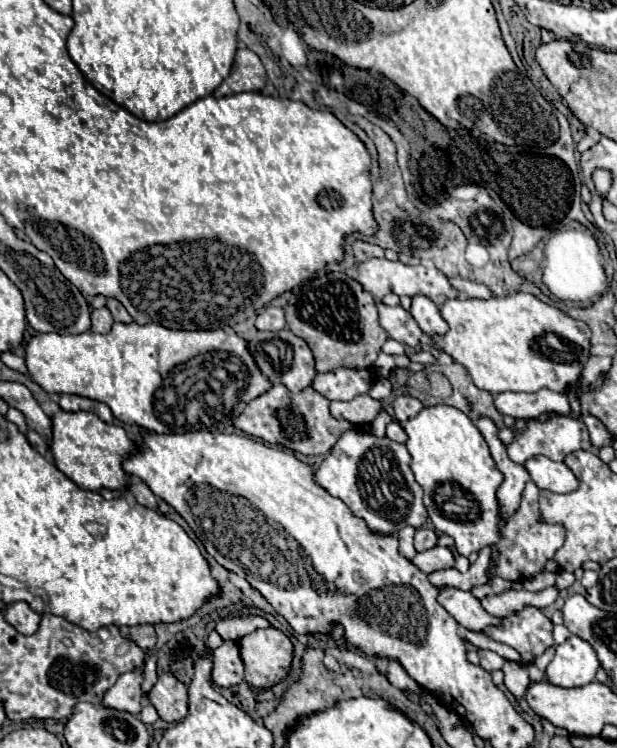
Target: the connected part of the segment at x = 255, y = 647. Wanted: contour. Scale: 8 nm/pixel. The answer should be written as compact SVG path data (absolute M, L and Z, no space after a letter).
M256 629L254 633L242 637L238 641L240 659L244 663L244 681L254 689L268 689L276 683L282 683L292 667L294 657L294 645L292 641L280 631L280 629Z

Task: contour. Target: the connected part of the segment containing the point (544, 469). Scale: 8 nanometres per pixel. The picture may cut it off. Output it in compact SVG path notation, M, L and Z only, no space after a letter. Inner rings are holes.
M544 455L528 459L524 467L540 489L548 489L552 493L570 493L578 487L578 479L564 463L556 463Z

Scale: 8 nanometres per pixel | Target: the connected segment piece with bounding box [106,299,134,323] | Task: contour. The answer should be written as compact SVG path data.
M108 299L106 307L110 309L114 321L122 321L122 323L132 323L132 321L134 321L134 319L128 315L128 311L124 309L124 305L122 305L120 301L116 301L116 299Z

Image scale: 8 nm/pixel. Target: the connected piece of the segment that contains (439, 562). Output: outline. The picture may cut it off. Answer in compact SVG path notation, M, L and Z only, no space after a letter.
M432 547L424 553L416 553L412 563L416 567L420 567L420 571L424 571L424 573L432 573L432 571L438 571L444 567L452 567L454 555L450 553L448 547Z

